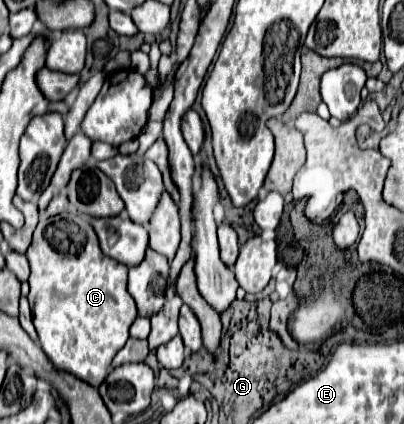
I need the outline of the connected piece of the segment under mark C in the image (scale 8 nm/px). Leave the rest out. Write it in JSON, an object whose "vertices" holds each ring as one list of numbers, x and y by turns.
{"vertices":[[56,215,50,219,42,219,34,231,32,245,28,247,26,255,30,261,28,301,32,307,34,327,38,331,42,351,58,371,66,371,90,383,92,387,100,387,100,383,106,379,114,355,128,341,130,325,138,317,136,303,126,291,128,267,102,255,94,229,78,215]]}

